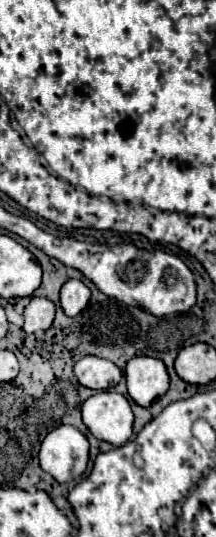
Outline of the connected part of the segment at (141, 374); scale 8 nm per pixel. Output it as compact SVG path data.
M137 356L127 362L127 390L129 396L143 408L149 408L169 390L169 374L159 358Z

